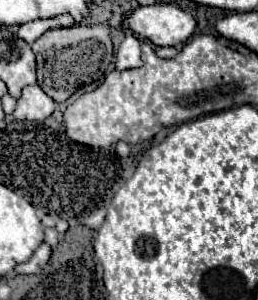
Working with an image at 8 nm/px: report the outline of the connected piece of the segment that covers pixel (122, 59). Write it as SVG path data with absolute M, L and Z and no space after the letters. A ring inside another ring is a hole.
M127 35L123 39L123 43L119 45L115 69L127 71L127 69L135 69L139 65L143 65L143 61L141 61L141 41L135 35Z

